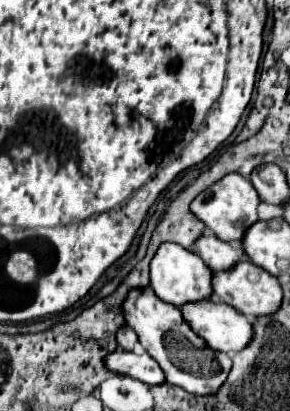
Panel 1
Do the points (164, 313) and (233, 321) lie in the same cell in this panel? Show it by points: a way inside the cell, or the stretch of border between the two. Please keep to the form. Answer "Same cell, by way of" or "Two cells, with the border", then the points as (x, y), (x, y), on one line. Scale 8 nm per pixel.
Two cells, with the border (181, 309), (182, 315), (189, 323), (189, 326), (211, 348), (219, 352), (232, 354)

